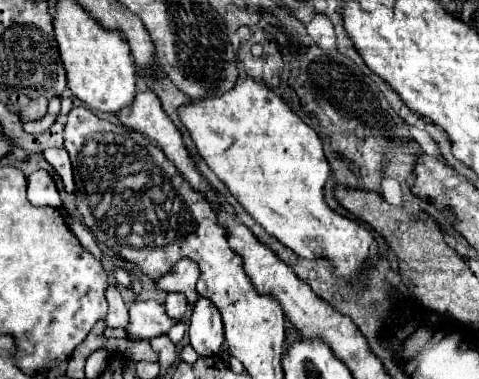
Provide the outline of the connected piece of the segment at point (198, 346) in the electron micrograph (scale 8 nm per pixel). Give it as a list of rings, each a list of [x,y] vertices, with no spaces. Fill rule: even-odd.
[[[198,298],[190,322],[190,346],[200,356],[216,356],[224,344],[224,326],[222,318],[208,298]]]

